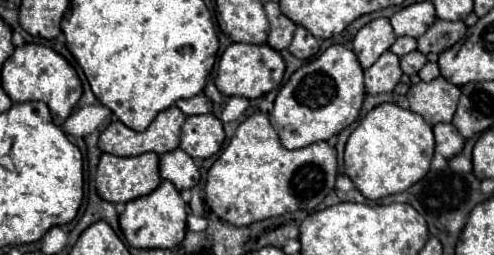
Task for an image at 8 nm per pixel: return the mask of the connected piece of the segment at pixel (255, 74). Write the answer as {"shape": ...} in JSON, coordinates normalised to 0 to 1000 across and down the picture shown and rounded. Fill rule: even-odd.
{"shape":[[[472,165],[451,204],[451,220],[443,235],[435,337],[455,376],[492,376],[492,384],[512,392],[512,384],[536,376],[540,361],[565,345],[573,290],[577,290],[577,243],[573,243],[567,204],[553,196],[543,173],[516,176]]]}

